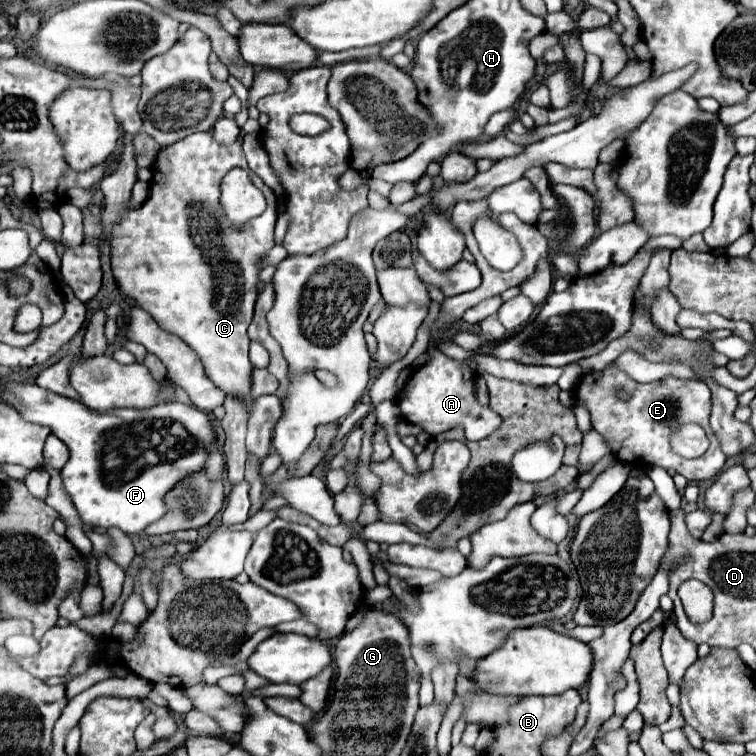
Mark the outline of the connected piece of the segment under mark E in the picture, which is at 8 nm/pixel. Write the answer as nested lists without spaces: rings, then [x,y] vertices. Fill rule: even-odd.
[[[610,363],[600,377],[592,375],[574,389],[574,397],[582,401],[592,417],[594,429],[608,441],[612,447],[612,453],[624,461],[624,463],[644,463],[644,465],[658,465],[664,469],[672,469],[676,473],[682,473],[688,481],[706,481],[714,479],[724,463],[726,455],[720,451],[720,443],[716,443],[716,437],[712,435],[712,429],[708,425],[710,415],[710,391],[704,381],[688,381],[688,379],[662,379],[654,383],[636,383],[626,373],[622,373],[614,363]],[[616,389],[626,389],[632,399],[630,401],[618,401]],[[696,423],[700,425],[710,439],[710,445],[698,459],[686,459],[678,453],[672,453],[670,449],[670,437],[672,433],[686,425]]]

